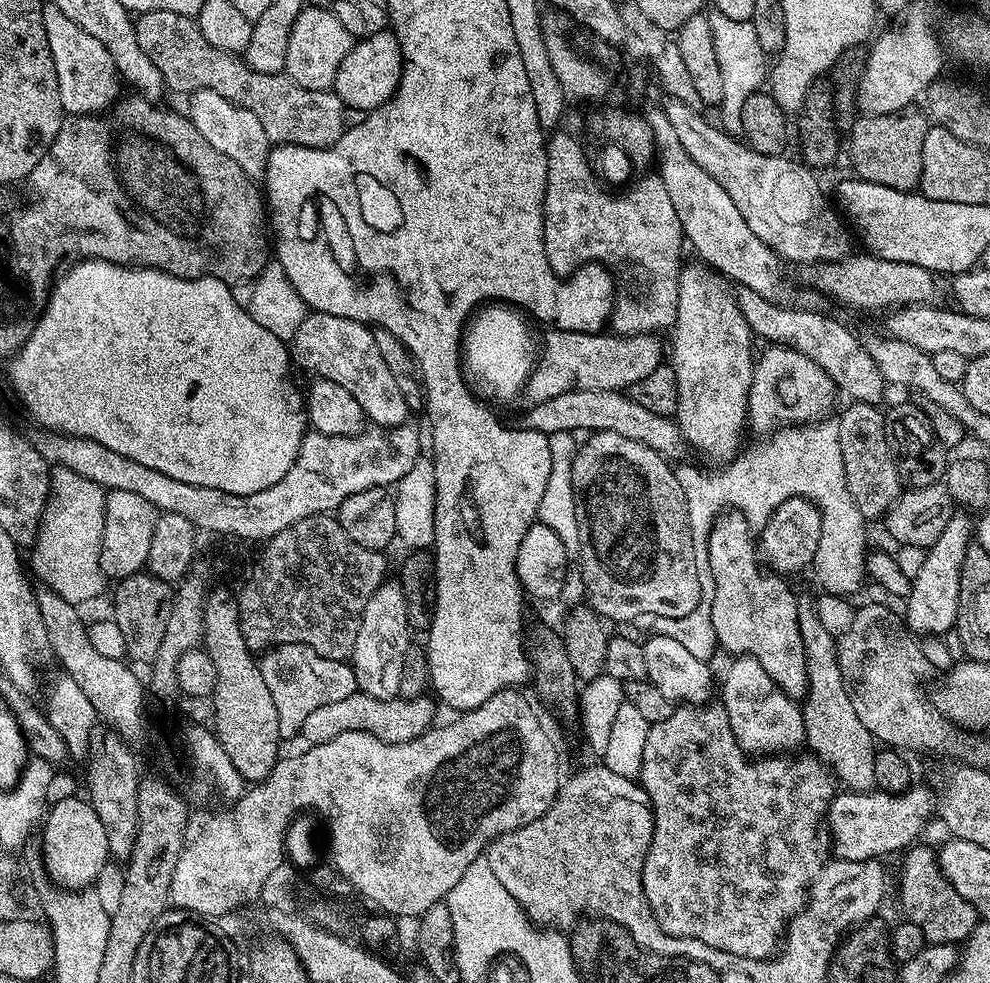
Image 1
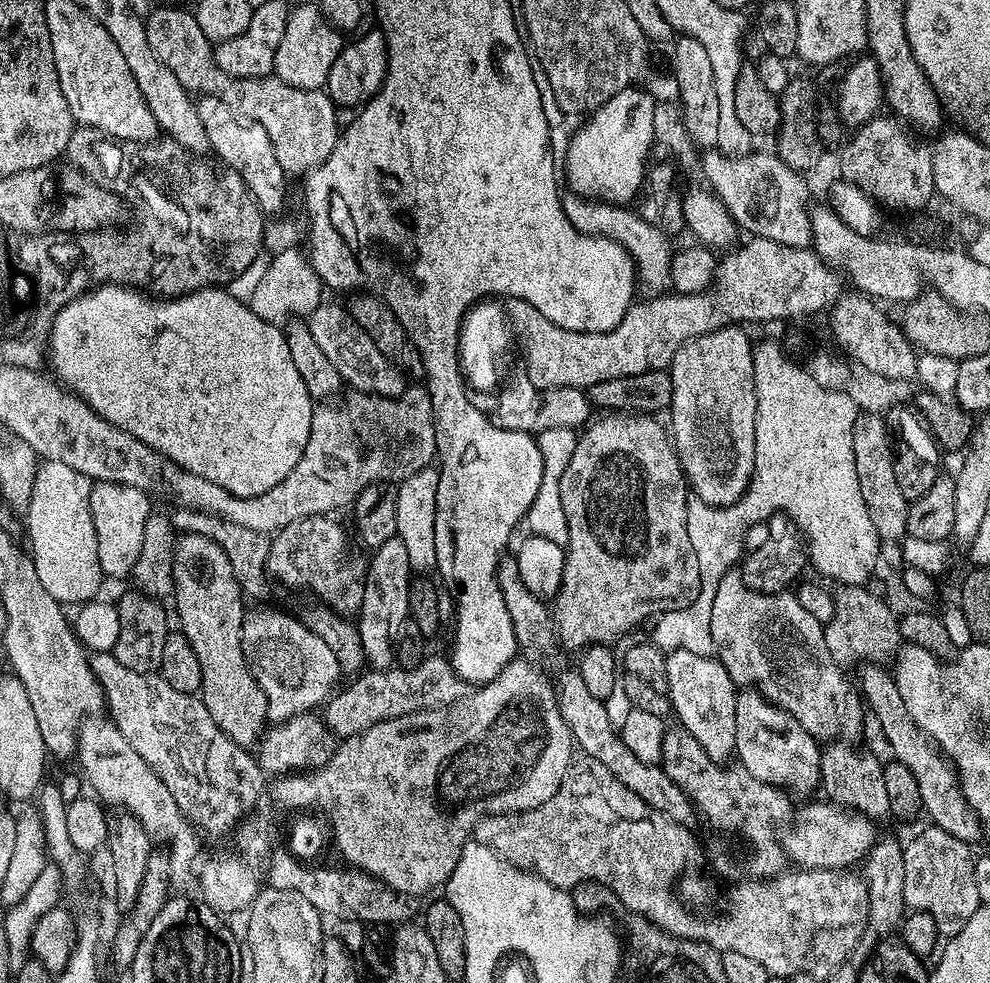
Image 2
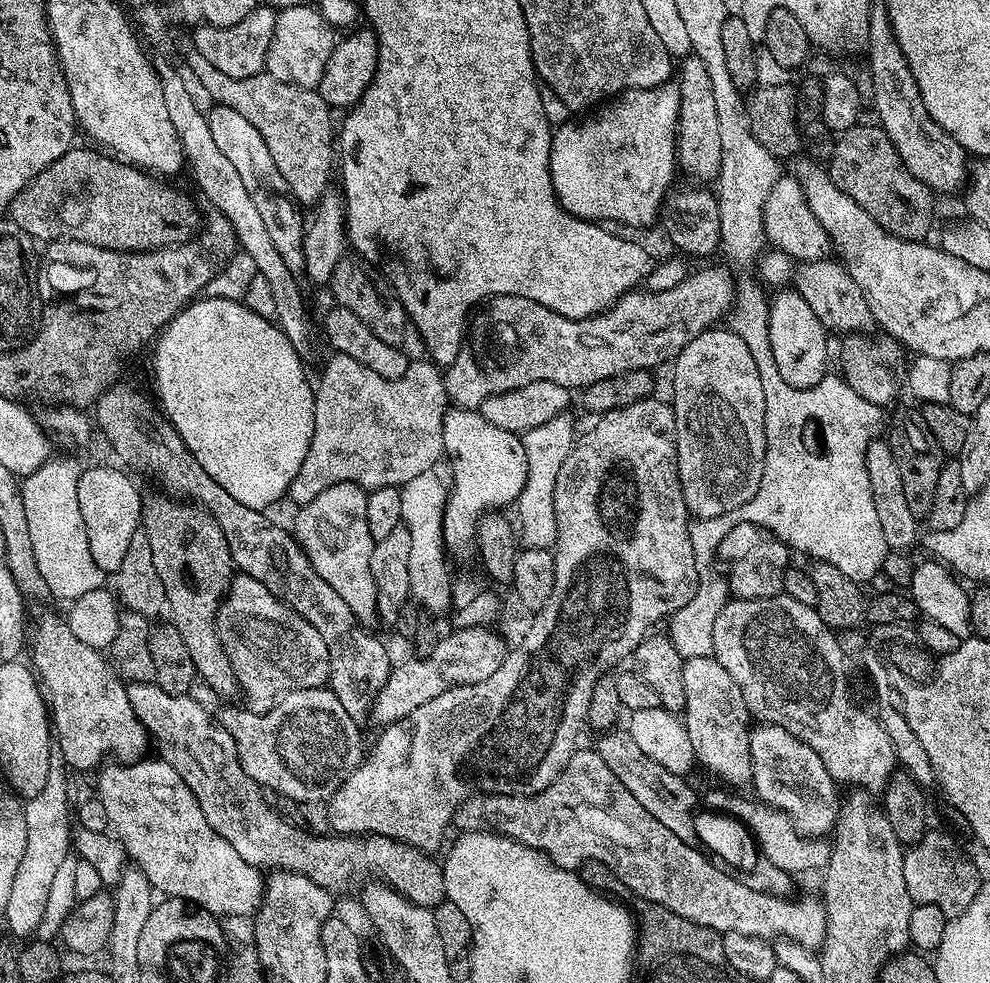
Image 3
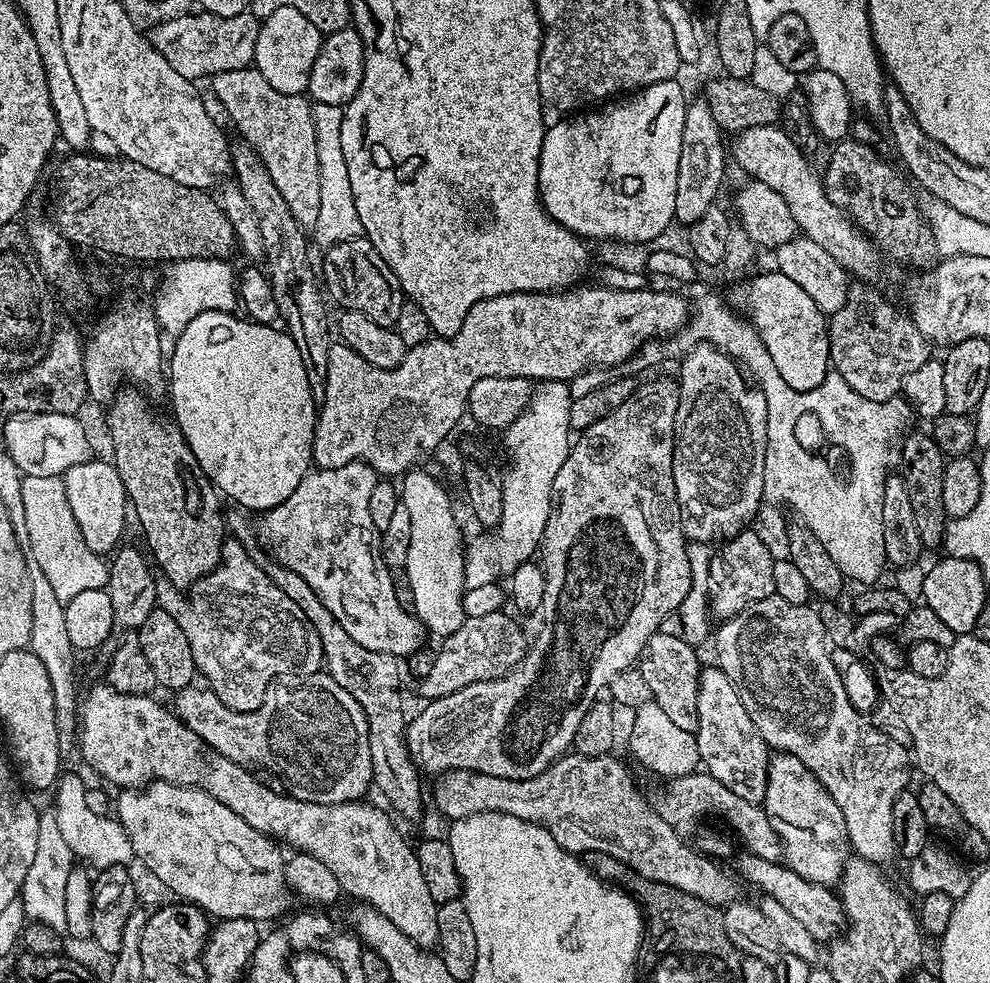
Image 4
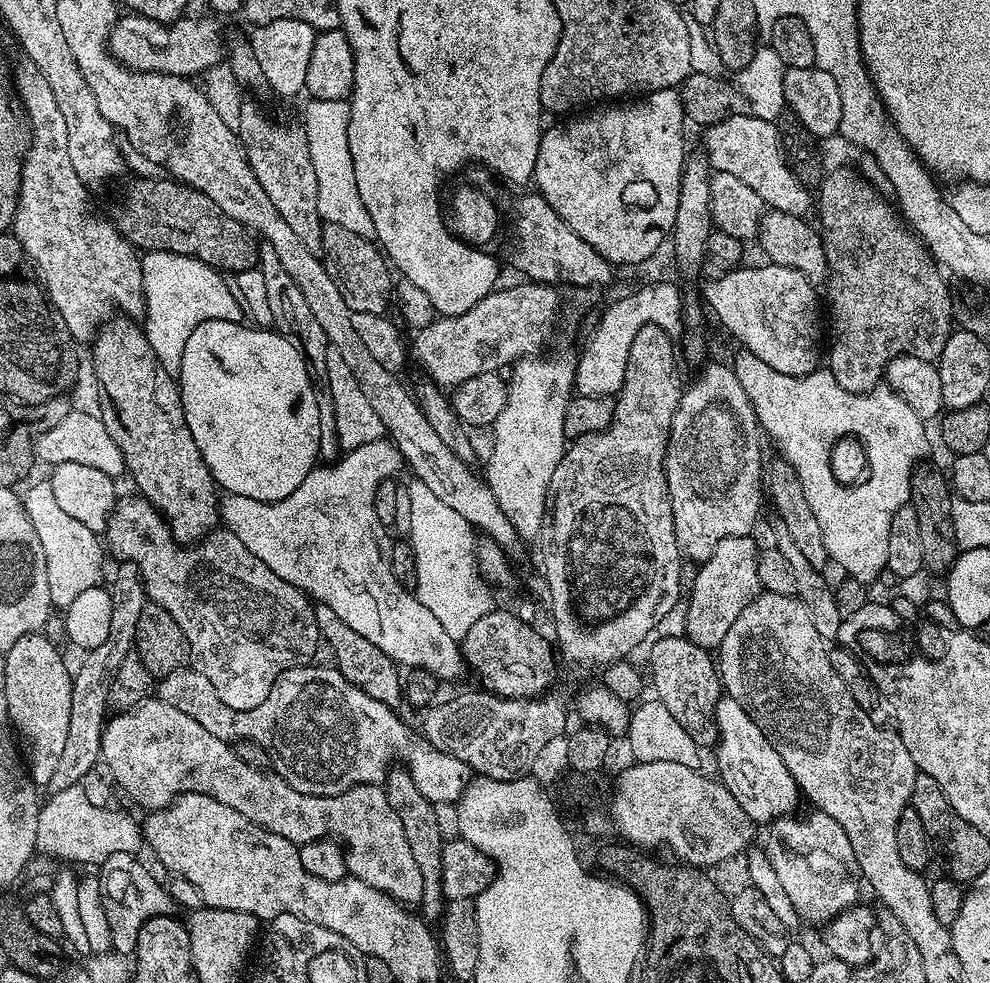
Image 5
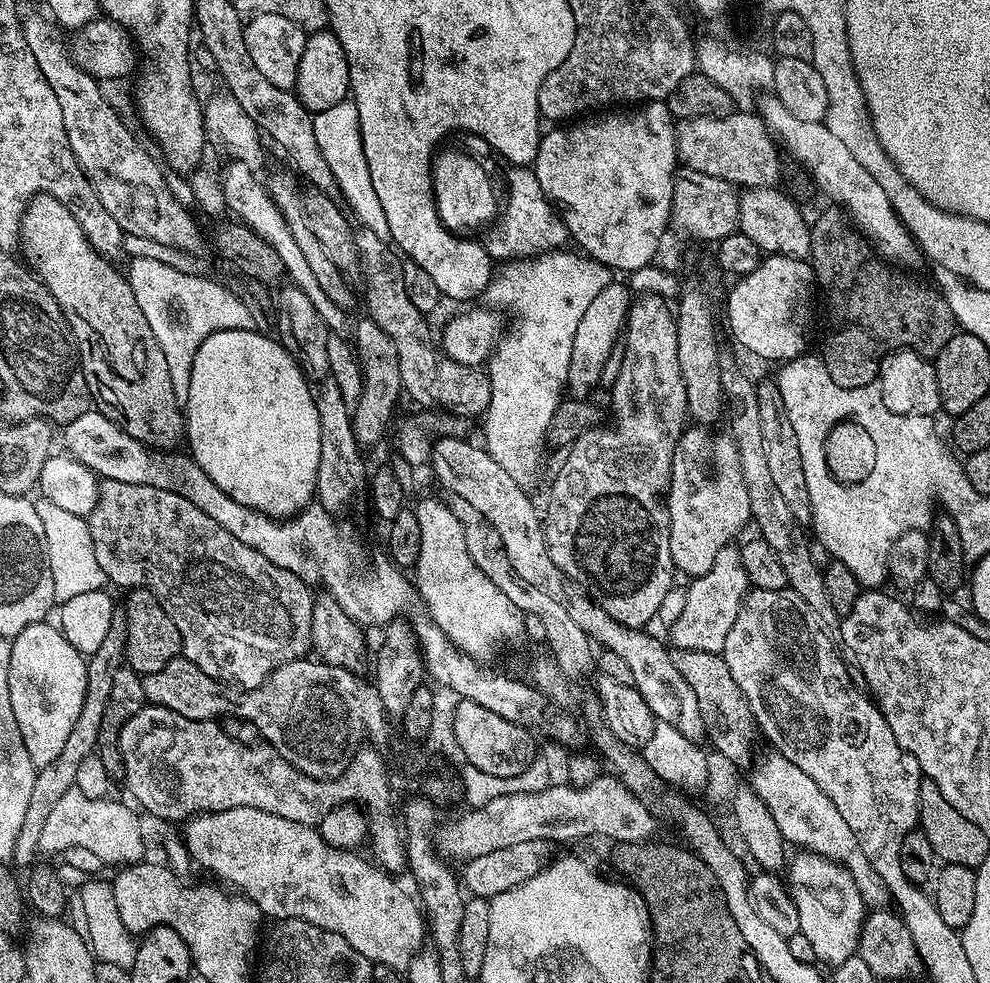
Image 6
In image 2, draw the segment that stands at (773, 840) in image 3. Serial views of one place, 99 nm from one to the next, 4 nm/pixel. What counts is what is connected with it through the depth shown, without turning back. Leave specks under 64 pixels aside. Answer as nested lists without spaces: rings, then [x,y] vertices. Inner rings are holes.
[[[831,802],[823,803],[824,804],[808,804],[801,812],[799,809],[799,811],[791,817],[790,823],[782,832],[785,857],[787,857],[791,863],[793,860],[793,862],[796,863],[793,865],[800,870],[806,868],[817,868],[818,870],[851,869],[853,866],[859,865],[864,857],[868,855],[868,851],[876,844],[878,839],[878,833],[876,833],[877,825],[869,820],[868,817],[863,816],[861,812],[853,812],[847,808],[841,808],[839,804],[833,804]]]

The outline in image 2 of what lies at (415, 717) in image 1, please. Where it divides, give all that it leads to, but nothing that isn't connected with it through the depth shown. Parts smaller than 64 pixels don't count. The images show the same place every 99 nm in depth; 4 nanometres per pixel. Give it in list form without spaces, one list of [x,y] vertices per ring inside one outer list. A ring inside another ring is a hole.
[[[429,655],[421,660],[420,664],[414,665],[412,668],[401,668],[392,666],[385,671],[368,670],[363,674],[357,675],[356,680],[349,688],[341,687],[323,705],[322,719],[328,725],[333,734],[340,738],[356,736],[360,732],[365,732],[370,726],[374,726],[383,720],[393,720],[399,716],[408,716],[412,712],[424,712],[428,708],[441,708],[454,700],[460,699],[465,695],[466,685],[459,676],[452,670],[451,659],[440,656]]]

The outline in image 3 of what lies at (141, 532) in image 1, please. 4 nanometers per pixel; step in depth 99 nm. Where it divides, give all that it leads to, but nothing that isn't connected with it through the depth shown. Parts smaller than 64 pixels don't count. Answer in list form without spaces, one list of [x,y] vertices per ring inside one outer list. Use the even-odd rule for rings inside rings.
[[[85,467],[78,478],[78,510],[86,526],[88,553],[94,557],[94,566],[106,574],[114,574],[122,566],[130,538],[142,524],[142,495],[132,481],[135,479],[123,467],[115,467]]]

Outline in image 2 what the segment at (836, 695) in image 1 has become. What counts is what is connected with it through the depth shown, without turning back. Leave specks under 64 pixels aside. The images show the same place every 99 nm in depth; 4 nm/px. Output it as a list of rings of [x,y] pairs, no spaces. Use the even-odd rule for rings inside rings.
[[[832,742],[820,754],[820,788],[827,799],[841,808],[861,812],[873,822],[889,819],[890,797],[886,795],[886,781],[882,778],[884,764],[868,752],[859,752],[844,742]]]

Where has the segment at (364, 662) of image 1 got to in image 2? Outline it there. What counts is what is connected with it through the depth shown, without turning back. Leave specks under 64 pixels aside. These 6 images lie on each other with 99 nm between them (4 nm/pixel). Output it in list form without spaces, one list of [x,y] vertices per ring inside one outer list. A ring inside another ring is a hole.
[[[399,536],[384,542],[369,557],[368,572],[364,578],[363,604],[356,625],[365,661],[377,671],[385,671],[395,661],[399,629],[401,623],[409,617],[409,584],[413,578],[406,544]]]

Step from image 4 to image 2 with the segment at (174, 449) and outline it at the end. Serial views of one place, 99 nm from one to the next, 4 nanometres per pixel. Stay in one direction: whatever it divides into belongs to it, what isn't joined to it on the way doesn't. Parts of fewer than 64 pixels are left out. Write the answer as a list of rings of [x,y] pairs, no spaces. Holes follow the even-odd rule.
[[[185,532],[176,542],[172,582],[176,616],[180,619],[178,630],[186,642],[190,642],[194,654],[198,654],[198,666],[202,666],[199,695],[206,710],[210,710],[210,718],[214,718],[240,748],[259,745],[269,723],[268,703],[242,650],[245,597],[238,578],[234,578],[230,558],[226,558],[222,546],[210,538]]]

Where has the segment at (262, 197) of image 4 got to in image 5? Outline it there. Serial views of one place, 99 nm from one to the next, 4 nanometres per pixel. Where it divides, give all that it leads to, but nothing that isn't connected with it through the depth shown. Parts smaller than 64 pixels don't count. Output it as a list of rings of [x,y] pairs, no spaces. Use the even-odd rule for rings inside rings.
[[[265,242],[260,244],[258,267],[266,278],[266,299],[270,302],[270,314],[275,331],[292,341],[294,347],[299,350],[302,358],[308,364],[308,373],[312,389],[316,392],[318,418],[320,419],[319,459],[324,462],[335,461],[338,456],[338,445],[334,426],[334,398],[330,398],[330,378],[326,378],[326,350],[330,346],[326,338],[326,330],[322,330],[318,318],[314,318],[314,313],[310,311],[302,290],[298,290],[298,282],[294,282],[294,278],[290,278],[290,274],[286,274],[285,267],[278,260],[278,254],[274,252],[274,246]]]

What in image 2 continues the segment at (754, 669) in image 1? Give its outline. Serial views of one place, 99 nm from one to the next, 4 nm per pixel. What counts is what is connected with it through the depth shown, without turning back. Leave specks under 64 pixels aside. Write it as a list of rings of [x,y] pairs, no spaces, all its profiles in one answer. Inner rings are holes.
[[[744,690],[736,697],[734,714],[735,759],[758,782],[773,784],[793,797],[808,796],[820,788],[821,745],[794,719],[789,712],[764,699],[761,692]]]

